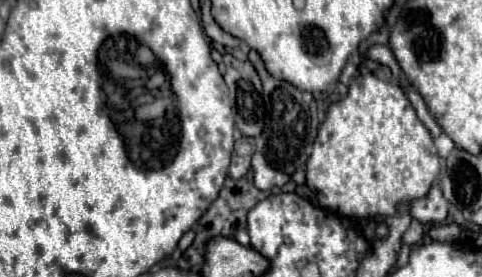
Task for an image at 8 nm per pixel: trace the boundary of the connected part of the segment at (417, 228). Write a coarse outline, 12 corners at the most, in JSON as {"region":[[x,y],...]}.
{"region":[[413,220],[403,240],[409,246],[421,244],[423,224]]}

